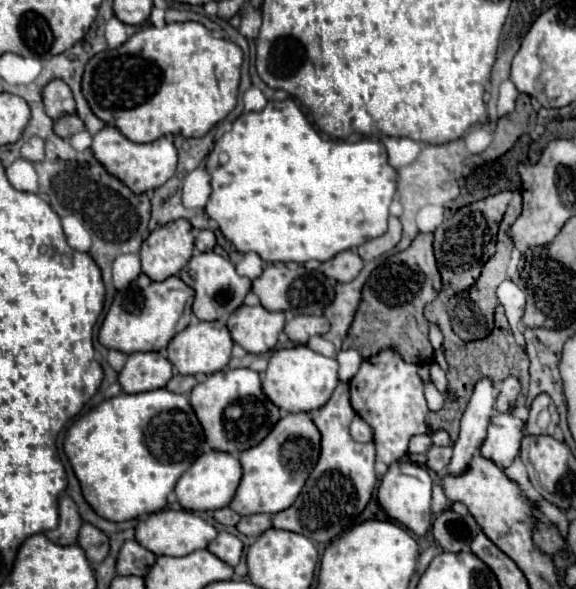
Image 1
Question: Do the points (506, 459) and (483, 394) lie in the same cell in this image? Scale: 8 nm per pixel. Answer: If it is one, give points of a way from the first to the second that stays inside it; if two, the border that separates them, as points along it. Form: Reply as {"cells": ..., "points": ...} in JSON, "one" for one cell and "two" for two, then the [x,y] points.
{"cells":"two","points":[[480,453],[480,448],[482,448],[482,444],[484,444],[485,437],[487,436],[489,421],[497,413]]}

